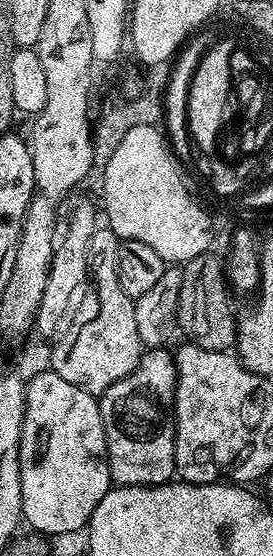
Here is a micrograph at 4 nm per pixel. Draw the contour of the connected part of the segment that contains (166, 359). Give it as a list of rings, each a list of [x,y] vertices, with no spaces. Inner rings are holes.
[[[148,349],[141,354],[138,365],[122,381],[116,381],[99,396],[100,412],[102,413],[102,425],[106,437],[106,449],[108,450],[108,472],[112,474],[113,484],[122,487],[156,487],[160,483],[169,482],[177,474],[176,469],[176,361],[171,350]]]

